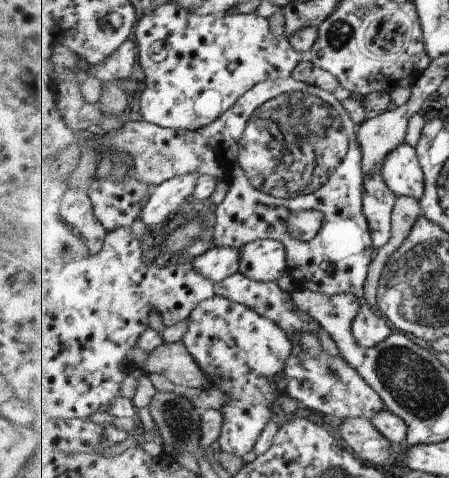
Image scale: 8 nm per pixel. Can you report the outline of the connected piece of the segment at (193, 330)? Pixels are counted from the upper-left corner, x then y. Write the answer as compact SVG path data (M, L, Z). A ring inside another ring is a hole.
M215 295L201 302L188 318L186 333L181 341L187 352L195 357L200 369L211 380L211 387L220 389L226 395L226 403L220 408L224 416L223 430L218 438L218 450L244 457L254 450L255 445L273 418L273 404L281 391L273 380L284 374L289 356L294 352L293 342L275 321L261 316L255 309L236 303L227 297ZM219 378L221 382L215 384Z

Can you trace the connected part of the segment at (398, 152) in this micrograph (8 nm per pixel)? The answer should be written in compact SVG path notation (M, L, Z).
M399 144L383 162L381 176L385 184L401 196L416 197L419 201L425 191L425 175L419 162L418 150L409 144Z

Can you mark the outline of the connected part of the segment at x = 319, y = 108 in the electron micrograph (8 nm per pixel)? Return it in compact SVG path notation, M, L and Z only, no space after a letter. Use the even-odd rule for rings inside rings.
M293 76L261 81L243 95L243 100L239 100L235 108L230 108L225 115L211 123L211 128L203 128L201 134L207 142L209 138L225 140L225 144L221 146L227 146L229 142L231 148L238 146L239 150L239 156L235 156L233 150L229 152L238 163L229 177L231 188L215 211L216 223L210 232L214 246L242 249L256 240L279 239L287 248L286 273L291 278L294 289L311 290L315 294L331 296L341 293L355 294L361 302L361 310L352 325L357 342L363 348L373 348L387 340L395 329L383 316L377 315L373 306L366 301L366 282L370 277L370 267L374 263L377 249L363 211L366 174L363 173L361 144L357 140L358 127L354 125L342 102L335 98L335 94L296 80ZM297 152L301 152L301 158L295 156ZM301 210L319 210L325 214L319 235L310 242L291 236L287 226L287 218Z

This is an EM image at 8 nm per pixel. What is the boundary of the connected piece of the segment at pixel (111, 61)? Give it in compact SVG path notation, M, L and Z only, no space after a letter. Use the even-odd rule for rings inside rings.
M126 40L102 63L96 65L86 63L90 66L90 74L97 79L119 83L121 80L127 80L131 77L137 56L140 56L138 44L133 40Z

